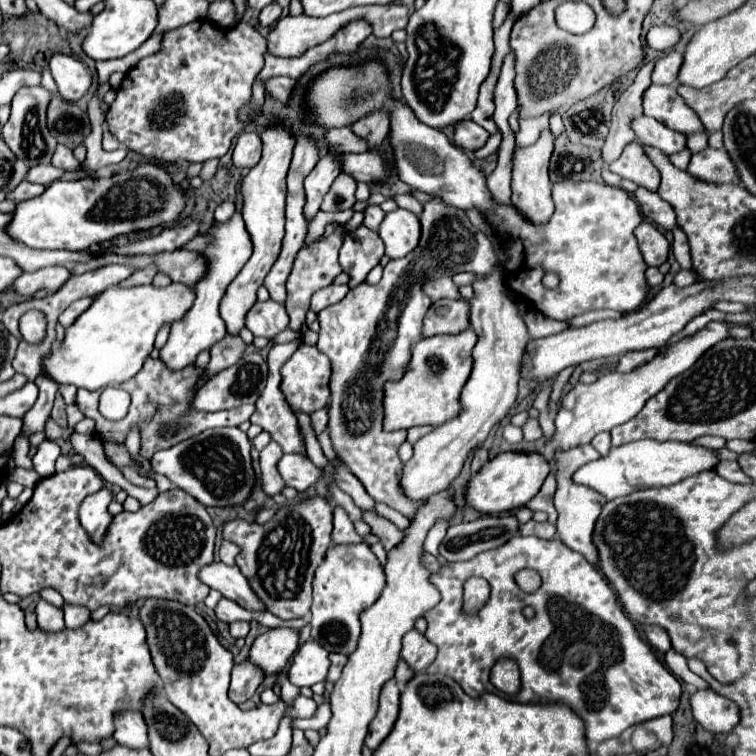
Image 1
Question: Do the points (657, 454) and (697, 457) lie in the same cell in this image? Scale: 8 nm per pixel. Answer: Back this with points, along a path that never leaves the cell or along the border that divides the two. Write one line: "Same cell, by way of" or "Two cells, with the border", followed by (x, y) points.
Same cell, by way of (677, 454)

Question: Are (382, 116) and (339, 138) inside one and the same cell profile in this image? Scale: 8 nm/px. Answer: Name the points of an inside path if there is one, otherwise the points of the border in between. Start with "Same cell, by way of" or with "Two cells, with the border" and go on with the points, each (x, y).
Two cells, with the border (352, 128), (355, 135), (368, 141), (370, 152)

